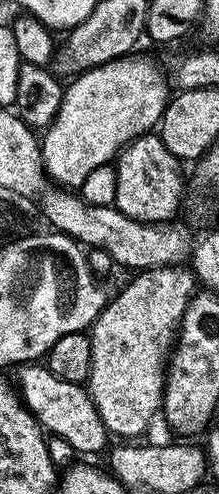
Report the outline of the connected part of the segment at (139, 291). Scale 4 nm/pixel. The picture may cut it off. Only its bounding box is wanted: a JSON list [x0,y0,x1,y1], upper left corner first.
[85,265,196,440]

